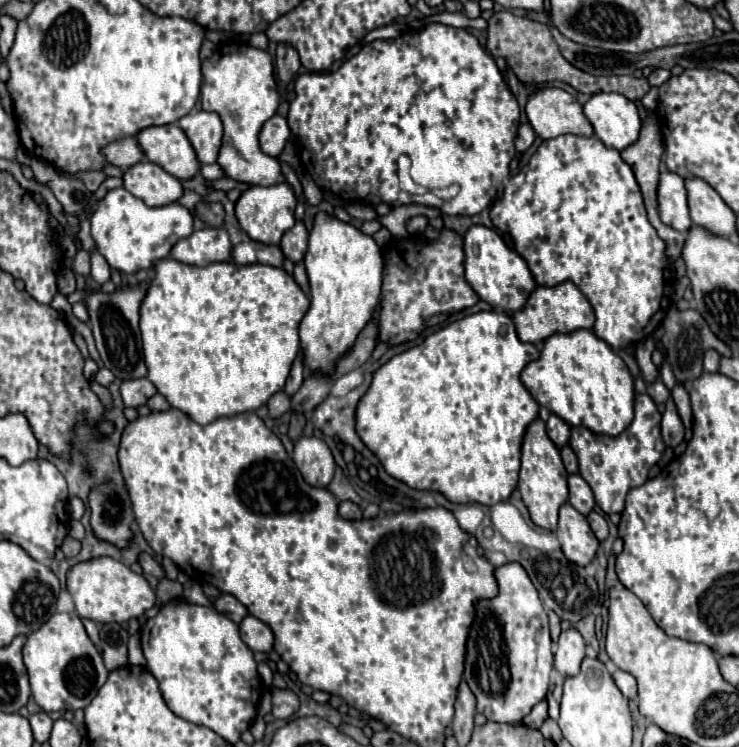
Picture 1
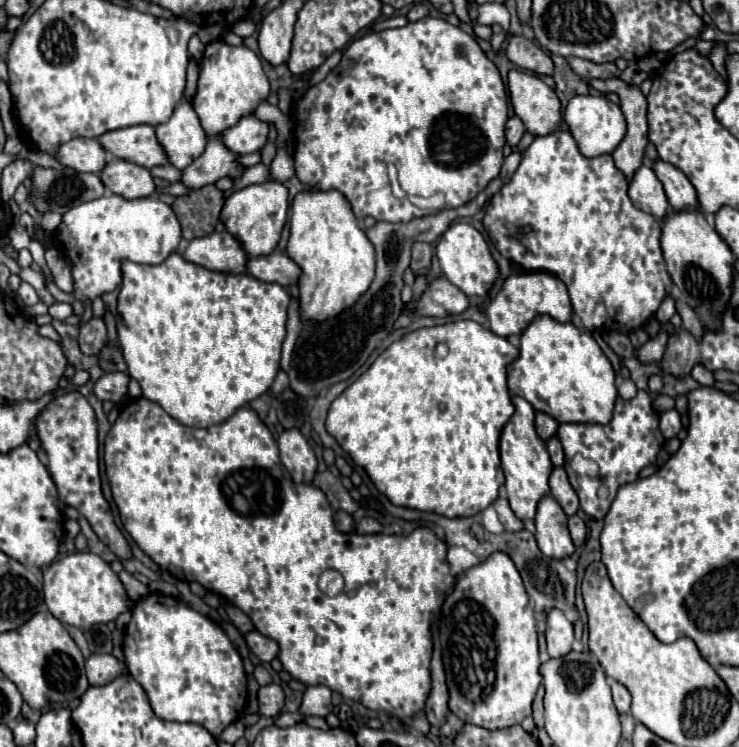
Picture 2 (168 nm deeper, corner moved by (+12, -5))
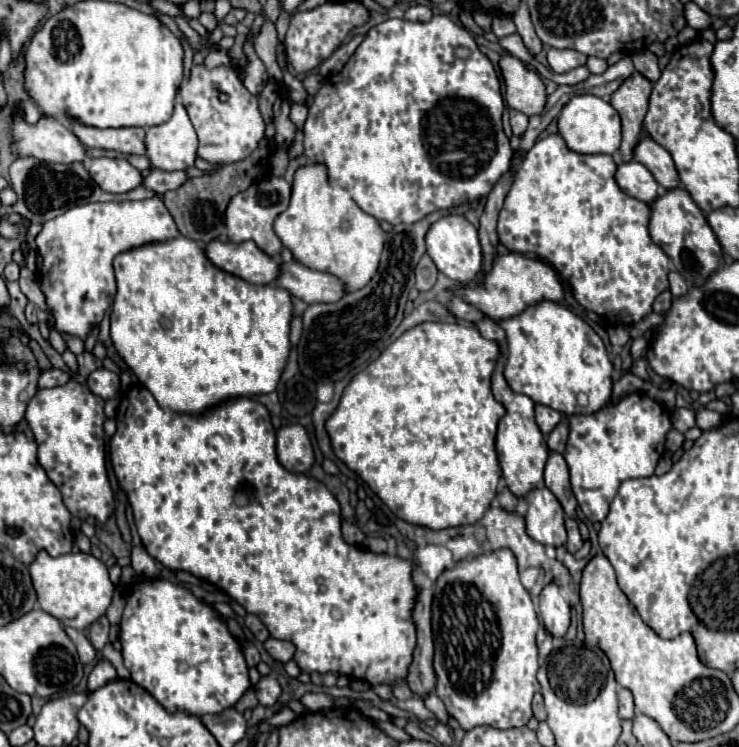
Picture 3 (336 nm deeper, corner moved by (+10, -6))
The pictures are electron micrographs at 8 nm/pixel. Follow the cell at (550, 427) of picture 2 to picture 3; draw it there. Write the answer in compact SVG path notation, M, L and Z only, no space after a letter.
M536 405L536 423L538 423L538 427L540 427L540 431L542 431L544 437L546 437L562 419L564 419L562 413L558 413L558 411L554 411L554 409L546 407L546 405Z

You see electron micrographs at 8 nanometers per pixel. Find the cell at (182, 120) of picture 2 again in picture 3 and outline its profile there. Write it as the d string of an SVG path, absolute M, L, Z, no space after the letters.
M180 97L176 101L174 115L166 123L146 131L146 149L148 159L156 169L176 171L194 167L198 157L198 137Z

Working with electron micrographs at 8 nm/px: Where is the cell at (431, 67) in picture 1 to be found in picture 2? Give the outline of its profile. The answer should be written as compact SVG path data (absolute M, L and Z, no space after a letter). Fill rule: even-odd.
M422 18L422 20L418 20L418 22L408 22L406 26L402 26L402 28L394 28L394 30L382 30L382 32L372 32L372 34L366 34L364 38L358 38L358 40L354 40L348 48L346 48L346 52L342 54L342 60L340 60L340 64L320 82L320 84L316 84L316 86L312 86L298 102L294 102L294 106L292 106L292 116L294 116L294 120L296 120L296 152L294 152L294 162L296 162L296 176L304 182L304 184L308 184L310 188L318 188L318 190L340 190L348 200L350 200L350 204L352 204L352 208L354 208L354 214L356 214L356 218L358 220L364 220L366 216L372 216L374 220L386 220L386 222L410 222L412 218L422 218L422 216L428 216L430 213L436 213L440 210L444 210L446 208L458 208L458 206L462 206L462 204L466 204L468 200L472 200L476 194L480 194L486 186L488 186L488 182L492 180L492 178L496 178L498 174L500 174L500 168L502 168L502 162L504 162L504 144L506 144L506 138L504 138L504 124L506 124L506 120L508 120L508 98L506 98L506 90L504 90L504 82L502 82L502 78L500 78L500 72L498 72L498 68L494 66L494 62L492 60L488 60L486 58L486 54L482 52L482 48L478 46L478 42L470 36L470 34L466 34L464 30L460 30L458 26L452 26L452 24L448 24L446 20L442 20L442 18ZM458 46L464 46L466 48L466 56L458 56ZM388 162L390 164L394 164L396 166L396 176L398 176L398 184L400 184L400 188L404 190L404 196L402 198L396 198L394 194L392 194L392 190L390 190L390 176L388 176ZM432 194L440 194L442 196L442 200L444 200L444 208L440 208L440 210L436 210L436 208L420 208L420 206L414 206L410 200L408 200L408 196L432 196Z

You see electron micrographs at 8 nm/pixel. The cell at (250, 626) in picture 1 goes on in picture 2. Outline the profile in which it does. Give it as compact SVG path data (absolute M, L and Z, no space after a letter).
M250 632L246 634L246 642L252 648L252 652L262 660L262 662L272 662L278 656L278 642L272 638L262 636L260 632Z

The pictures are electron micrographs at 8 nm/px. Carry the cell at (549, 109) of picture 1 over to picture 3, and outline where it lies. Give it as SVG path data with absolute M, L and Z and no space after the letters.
M512 55L500 59L502 77L506 83L506 103L524 115L540 115L544 111L548 93L542 79L524 67L524 63Z

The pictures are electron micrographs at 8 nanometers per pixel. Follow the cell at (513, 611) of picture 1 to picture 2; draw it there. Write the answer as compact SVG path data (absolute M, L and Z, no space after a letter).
M494 552L484 562L456 576L456 586L450 594L446 594L440 608L438 632L440 632L446 684L450 692L448 708L462 722L496 730L520 724L526 716L532 714L530 706L542 682L542 676L538 672L540 658L538 658L536 618L534 610L528 606L528 594L524 590L522 578L512 558L508 558L508 554Z

